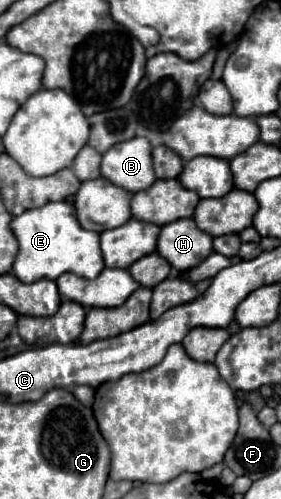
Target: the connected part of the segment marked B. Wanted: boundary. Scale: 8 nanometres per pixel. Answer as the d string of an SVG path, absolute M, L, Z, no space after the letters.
M134 137L118 143L102 155L100 173L104 179L130 193L144 191L144 187L150 187L156 181L150 153L152 145L146 137Z

